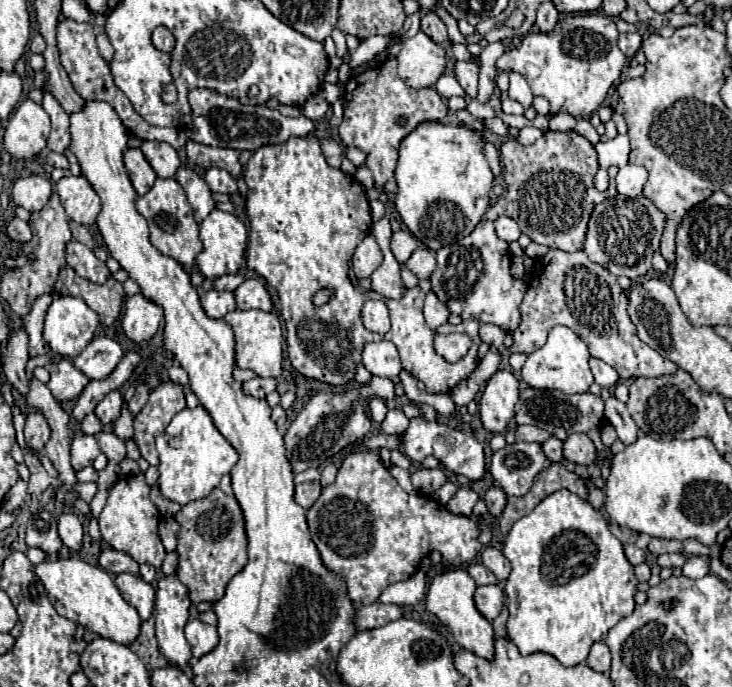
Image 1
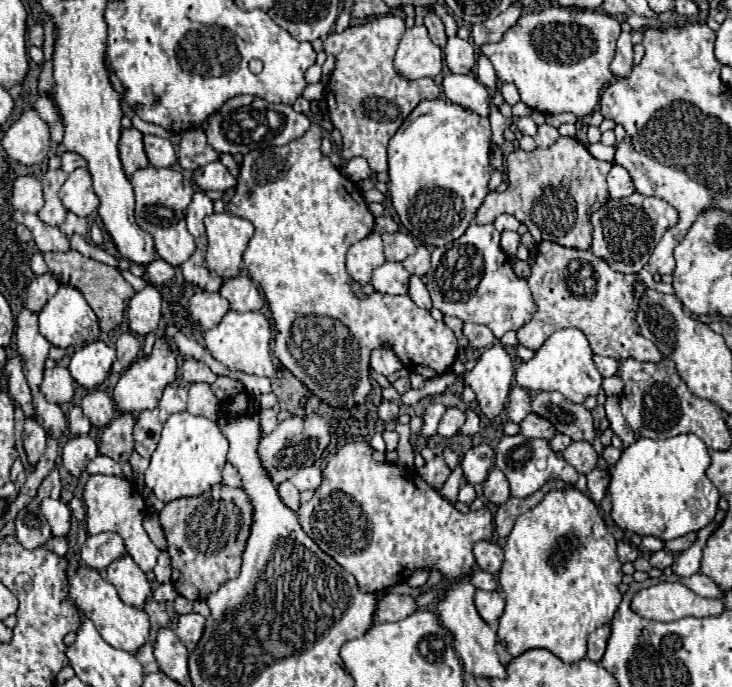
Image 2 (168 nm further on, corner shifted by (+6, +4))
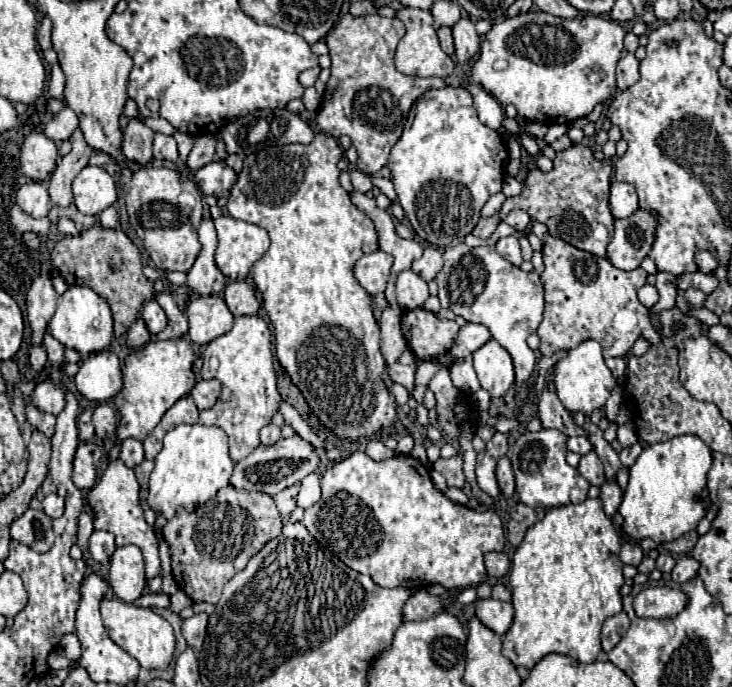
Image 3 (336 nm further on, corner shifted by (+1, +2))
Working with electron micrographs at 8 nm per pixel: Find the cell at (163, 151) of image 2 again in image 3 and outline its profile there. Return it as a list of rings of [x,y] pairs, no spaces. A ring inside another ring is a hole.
[[[155,134],[153,158],[155,160],[171,160],[171,162],[177,162],[179,154],[177,154],[177,142],[175,142],[175,138],[173,136],[165,136],[165,134]]]

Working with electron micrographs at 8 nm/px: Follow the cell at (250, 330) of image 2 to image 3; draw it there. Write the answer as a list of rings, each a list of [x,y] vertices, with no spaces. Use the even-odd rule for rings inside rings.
[[[237,316],[229,332],[203,348],[201,376],[205,380],[217,378],[223,384],[223,390],[217,404],[201,412],[199,422],[205,426],[219,426],[227,432],[233,460],[249,456],[259,446],[259,430],[271,422],[281,400],[275,386],[269,324],[261,316]]]

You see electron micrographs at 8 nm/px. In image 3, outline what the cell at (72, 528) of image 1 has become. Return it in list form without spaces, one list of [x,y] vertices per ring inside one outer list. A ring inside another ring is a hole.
[[[49,494],[49,496],[43,498],[43,510],[49,518],[59,518],[65,512],[65,502],[57,494]]]

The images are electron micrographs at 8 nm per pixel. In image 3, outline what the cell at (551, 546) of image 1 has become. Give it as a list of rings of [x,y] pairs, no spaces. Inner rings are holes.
[[[587,498],[581,504],[565,504],[547,508],[545,516],[529,526],[523,542],[517,546],[509,586],[513,594],[515,620],[513,626],[503,636],[503,656],[515,666],[533,668],[543,656],[557,652],[571,656],[583,664],[595,662],[601,652],[599,630],[603,622],[621,612],[621,586],[623,586],[623,564],[619,560],[621,540],[613,528],[613,522],[603,512],[603,502],[599,498]]]

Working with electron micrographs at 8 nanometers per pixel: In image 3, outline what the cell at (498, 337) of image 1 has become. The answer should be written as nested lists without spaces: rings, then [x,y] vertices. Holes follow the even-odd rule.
[[[467,322],[459,330],[459,336],[457,336],[455,346],[451,350],[451,356],[453,356],[453,360],[467,360],[467,358],[471,358],[471,354],[475,350],[479,350],[489,340],[491,340],[491,334],[489,334],[489,330],[485,326]]]

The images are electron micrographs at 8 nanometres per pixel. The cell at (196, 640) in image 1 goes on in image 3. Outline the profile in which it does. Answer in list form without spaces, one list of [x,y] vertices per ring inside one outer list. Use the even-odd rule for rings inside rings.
[[[195,614],[193,618],[187,618],[181,624],[181,632],[187,644],[195,650],[201,650],[205,640],[205,630],[207,630],[207,614]]]

